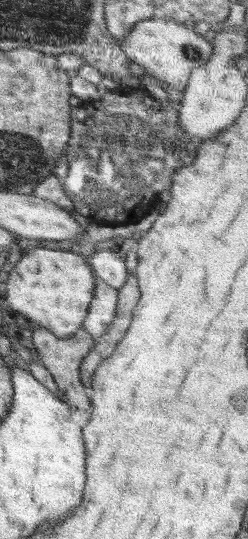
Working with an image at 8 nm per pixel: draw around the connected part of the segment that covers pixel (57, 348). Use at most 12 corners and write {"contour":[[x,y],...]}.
{"contour":[[47,328],[32,343],[59,395],[75,409],[91,408],[80,364],[95,348],[80,328],[62,338]]}

